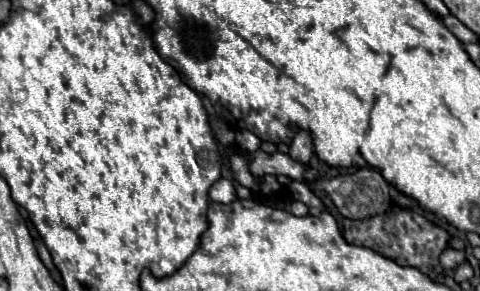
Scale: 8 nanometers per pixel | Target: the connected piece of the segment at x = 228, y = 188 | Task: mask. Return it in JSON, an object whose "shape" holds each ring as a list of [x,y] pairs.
{"shape":[[[220,178],[212,188],[210,188],[210,200],[220,202],[220,204],[232,204],[236,200],[236,190],[234,184],[226,178]]]}

